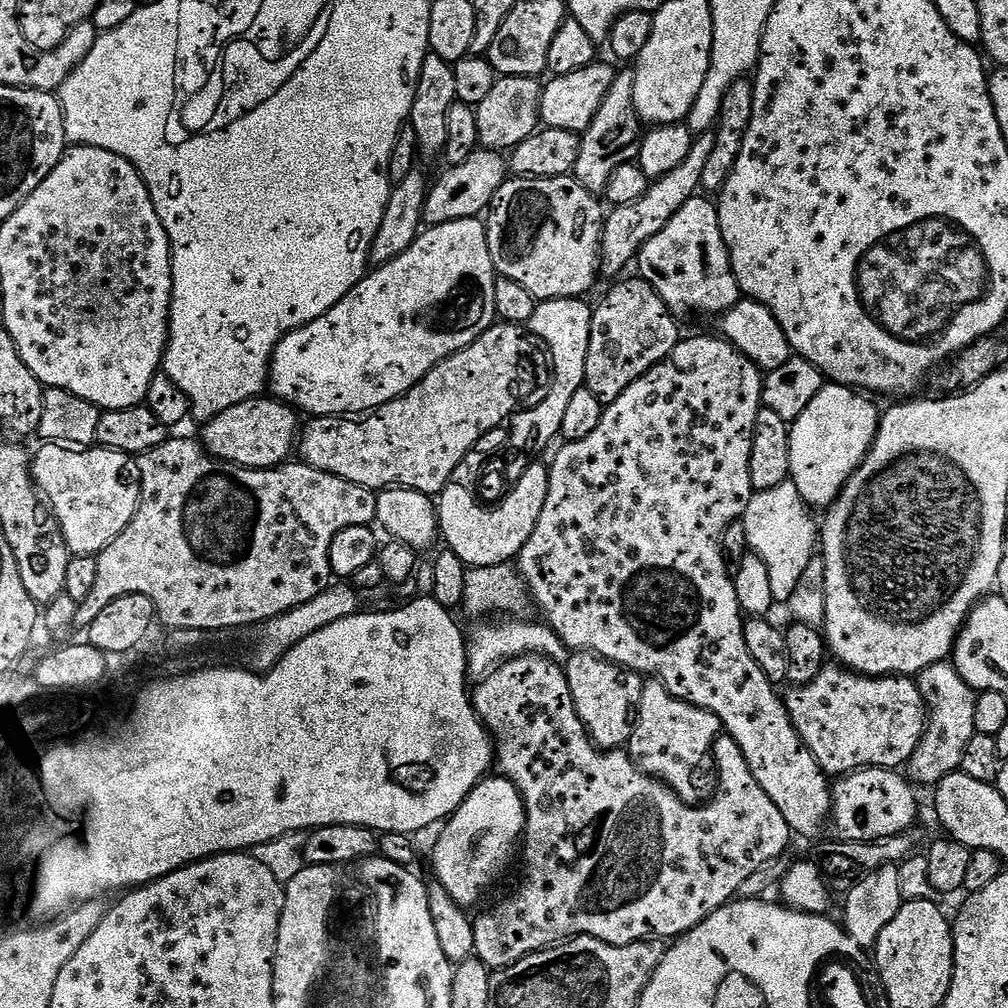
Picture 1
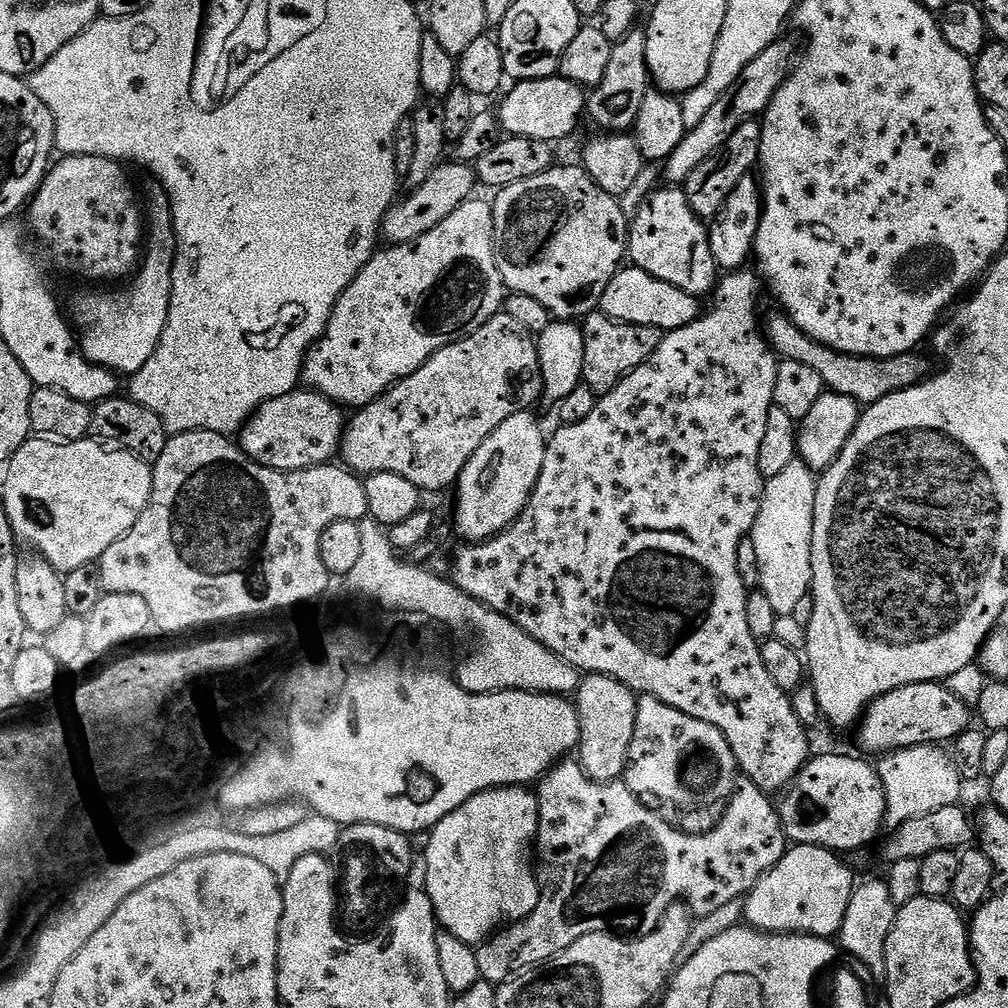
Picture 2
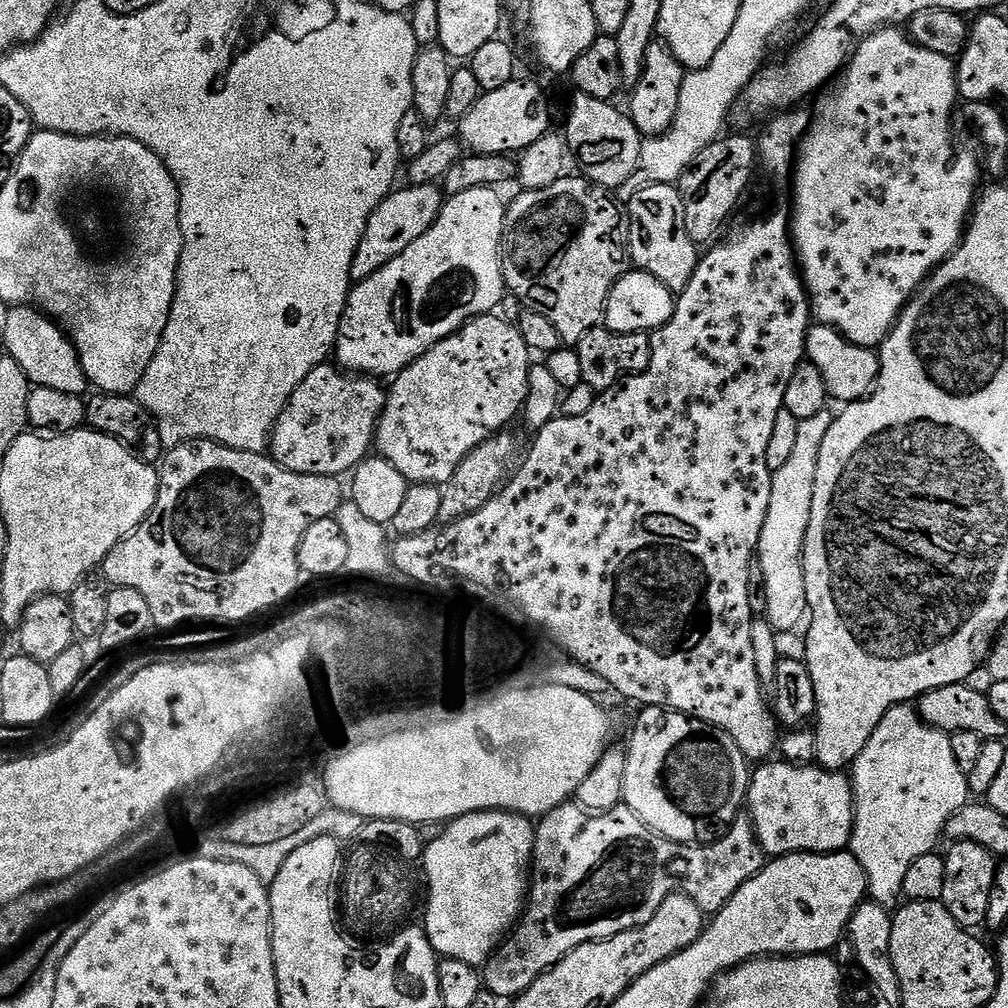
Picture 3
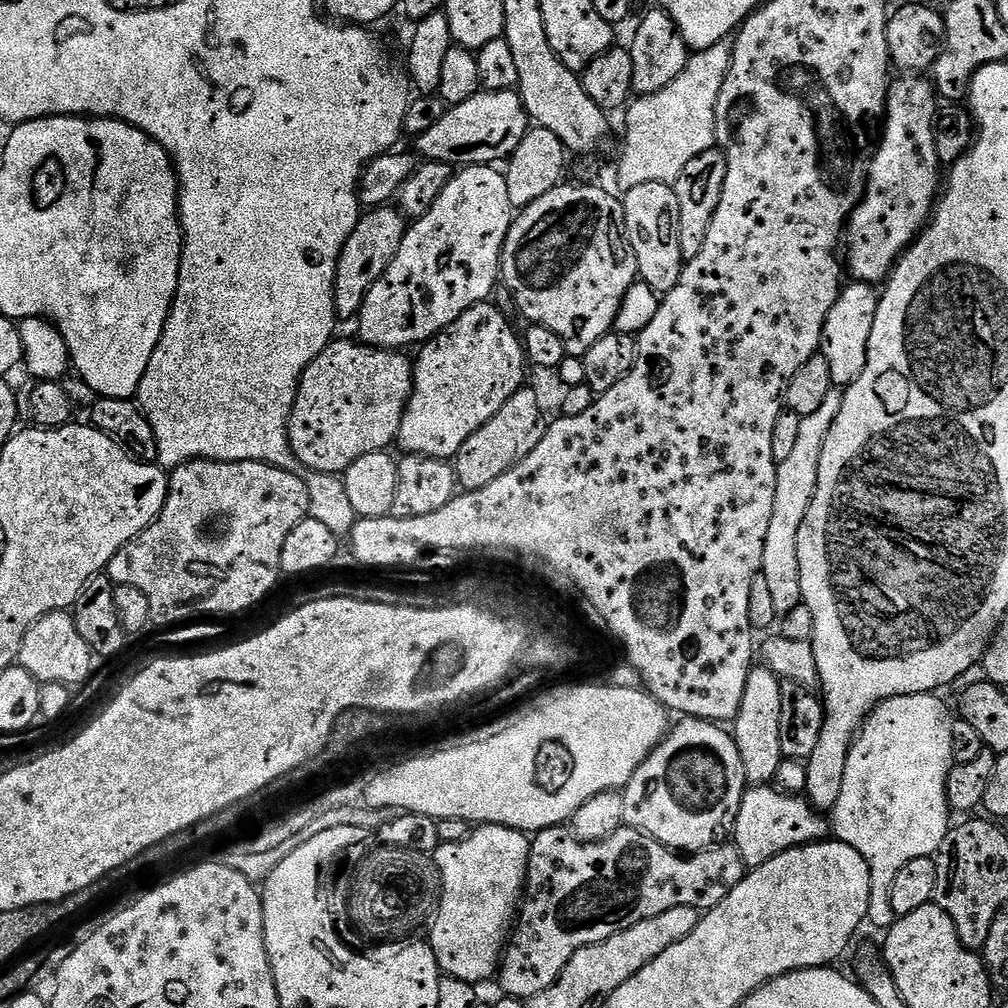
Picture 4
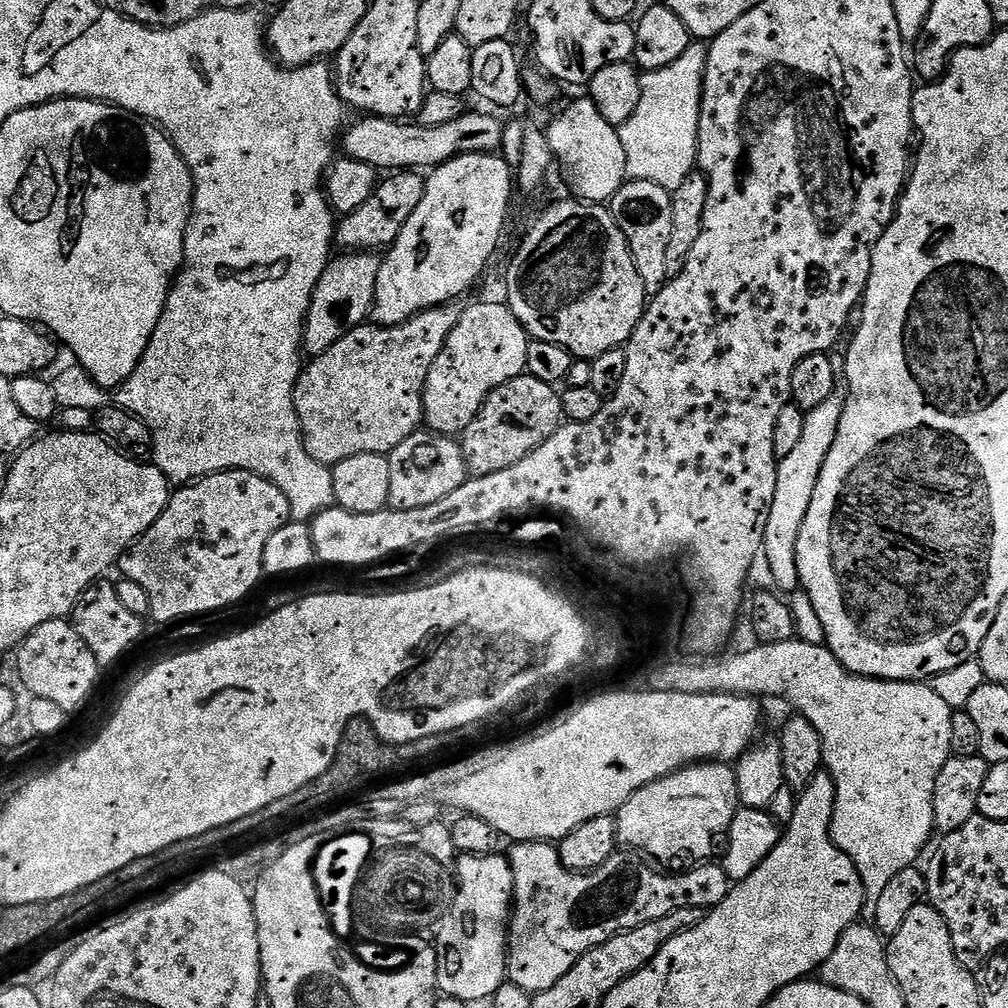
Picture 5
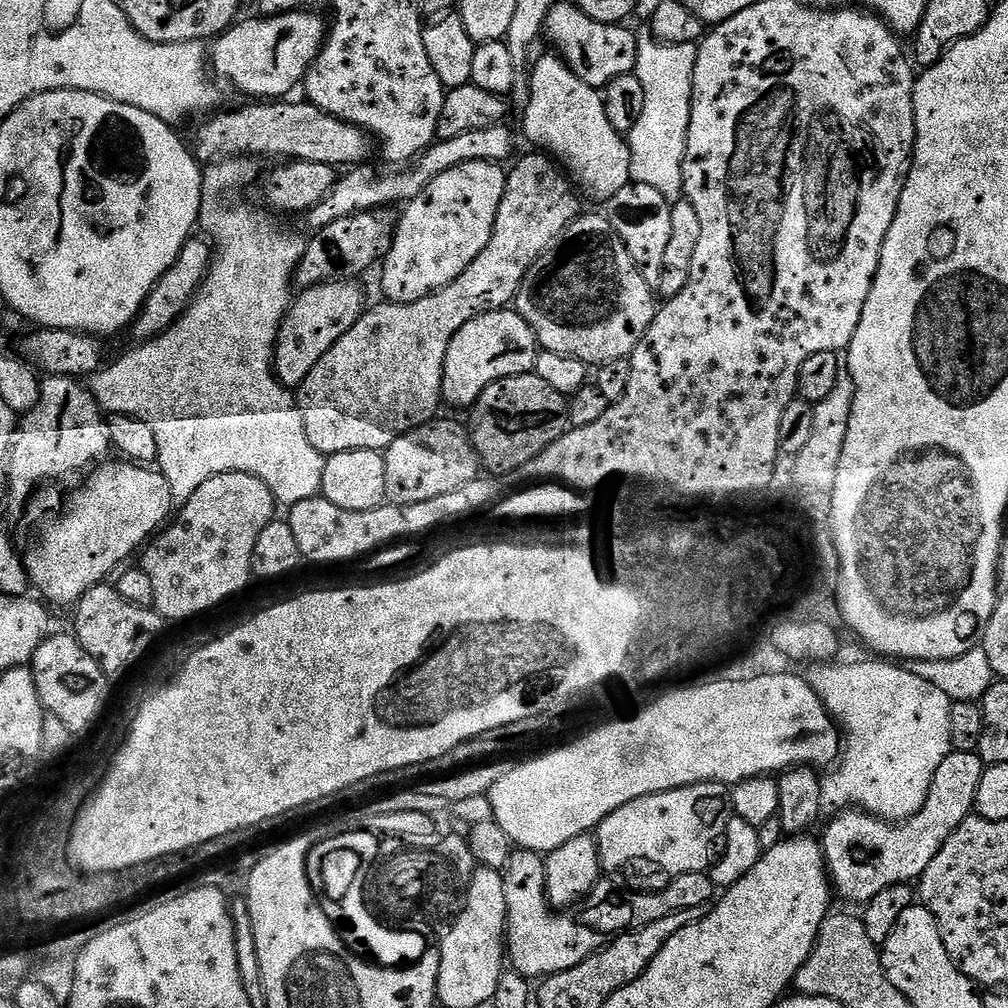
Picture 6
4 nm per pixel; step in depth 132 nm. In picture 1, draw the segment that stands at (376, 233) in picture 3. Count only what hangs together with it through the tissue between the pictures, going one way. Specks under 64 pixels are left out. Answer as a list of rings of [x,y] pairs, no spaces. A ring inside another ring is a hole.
[[[477,150],[466,158],[466,162],[451,165],[440,177],[435,177],[434,183],[429,187],[426,206],[424,207],[425,225],[445,224],[462,218],[480,218],[492,207],[492,199],[496,192],[509,179],[510,164],[504,160],[499,151]]]

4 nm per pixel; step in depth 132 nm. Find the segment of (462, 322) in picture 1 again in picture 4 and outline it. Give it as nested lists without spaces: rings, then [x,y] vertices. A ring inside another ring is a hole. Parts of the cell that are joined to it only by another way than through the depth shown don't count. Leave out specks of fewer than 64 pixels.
[[[473,164],[471,166],[461,167],[453,175],[452,181],[446,186],[446,190],[442,190],[442,194],[438,194],[434,206],[430,206],[428,213],[421,220],[415,221],[405,231],[404,237],[402,238],[402,246],[398,246],[398,254],[394,254],[394,258],[390,262],[388,269],[382,274],[382,278],[378,278],[378,282],[374,282],[374,286],[370,286],[370,290],[364,295],[364,301],[358,313],[358,321],[360,320],[359,339],[372,348],[408,350],[411,344],[420,346],[431,340],[432,337],[437,336],[443,328],[453,324],[463,312],[470,310],[470,306],[485,303],[491,297],[488,295],[495,290],[496,284],[498,288],[498,281],[501,279],[500,253],[504,250],[506,234],[510,230],[513,219],[514,209],[510,202],[507,178],[504,172],[499,167],[489,166],[487,164]]]

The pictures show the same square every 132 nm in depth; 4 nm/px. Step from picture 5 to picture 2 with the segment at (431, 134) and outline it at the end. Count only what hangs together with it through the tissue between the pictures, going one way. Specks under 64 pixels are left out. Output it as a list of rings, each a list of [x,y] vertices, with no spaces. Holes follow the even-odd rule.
[[[557,74],[541,80],[522,80],[507,89],[508,97],[498,107],[498,124],[508,136],[557,142],[564,140],[580,124],[586,112],[586,92]]]

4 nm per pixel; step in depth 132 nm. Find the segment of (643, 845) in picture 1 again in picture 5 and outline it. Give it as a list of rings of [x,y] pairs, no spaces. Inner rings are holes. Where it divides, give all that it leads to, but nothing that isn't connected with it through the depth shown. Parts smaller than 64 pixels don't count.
[[[526,840],[513,843],[511,847],[512,852],[509,851],[507,857],[514,874],[514,907],[510,913],[507,979],[533,994],[550,990],[550,986],[554,986],[562,974],[570,971],[580,956],[612,936],[646,922],[654,922],[654,918],[666,918],[666,914],[676,908],[707,910],[718,906],[718,902],[726,898],[730,887],[726,870],[720,862],[705,862],[677,871],[680,872],[677,876],[667,876],[664,872],[655,872],[651,868],[653,865],[641,859],[635,851],[617,850],[605,864],[592,872],[572,872],[562,862],[559,847],[555,843]]]

